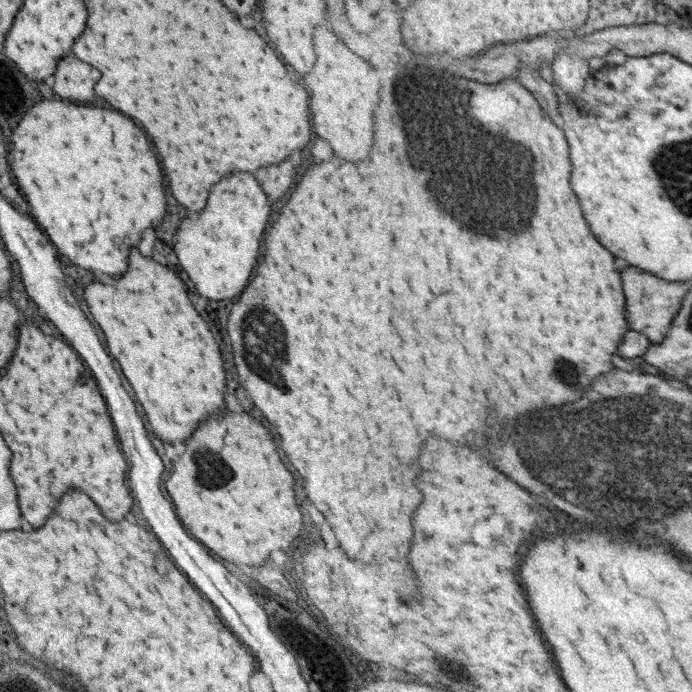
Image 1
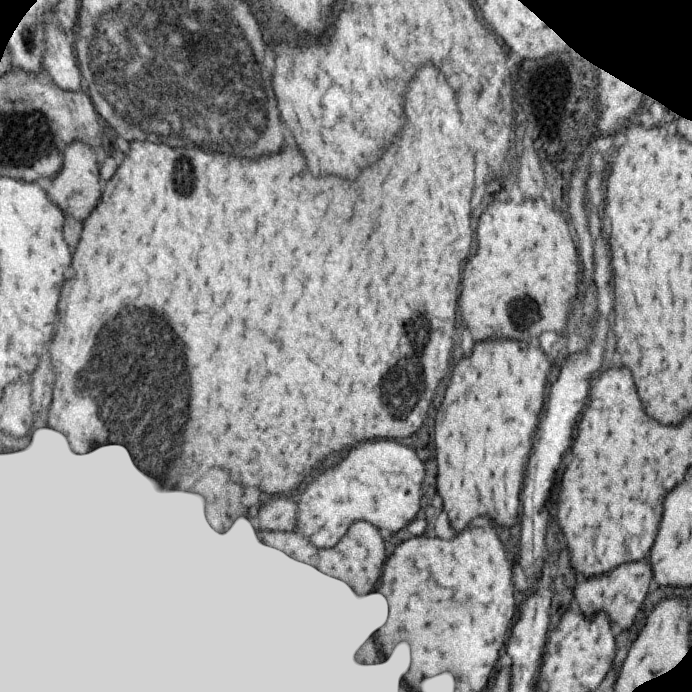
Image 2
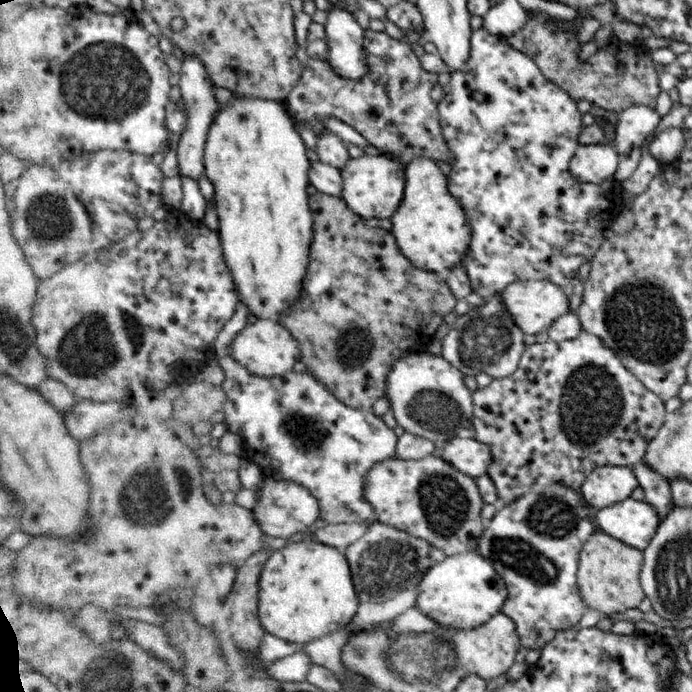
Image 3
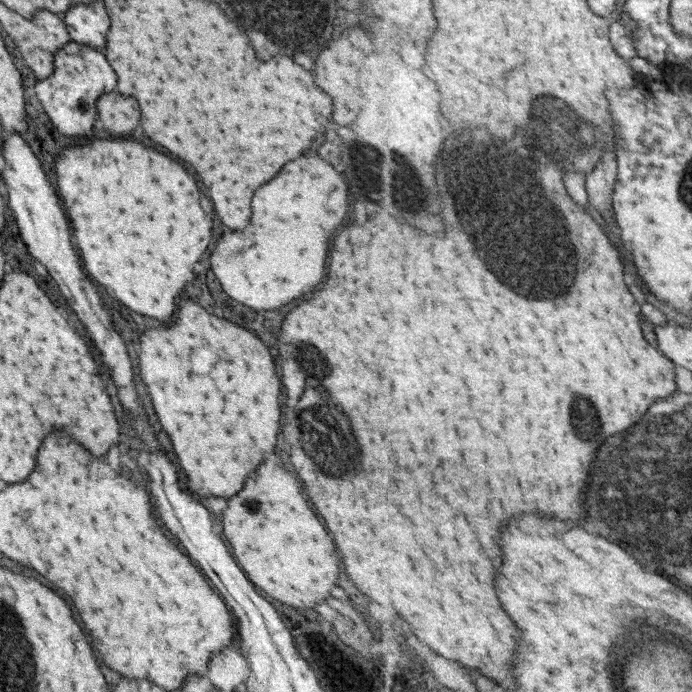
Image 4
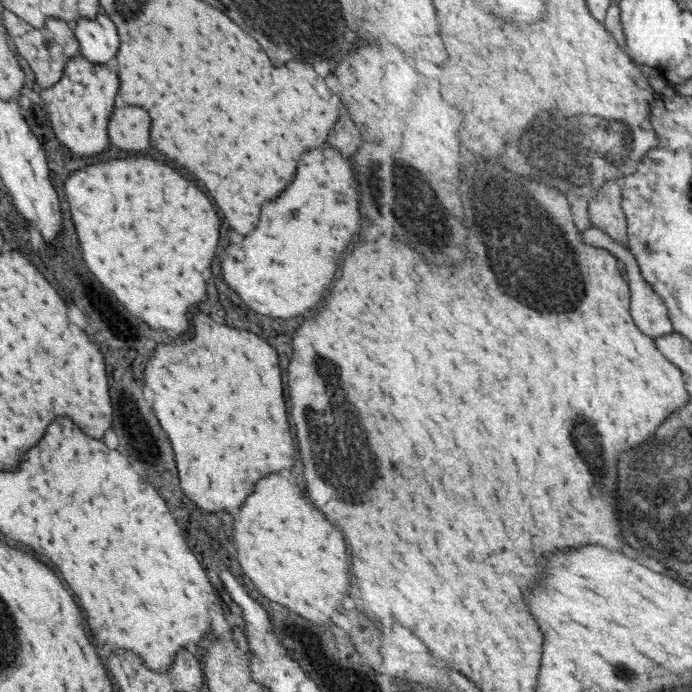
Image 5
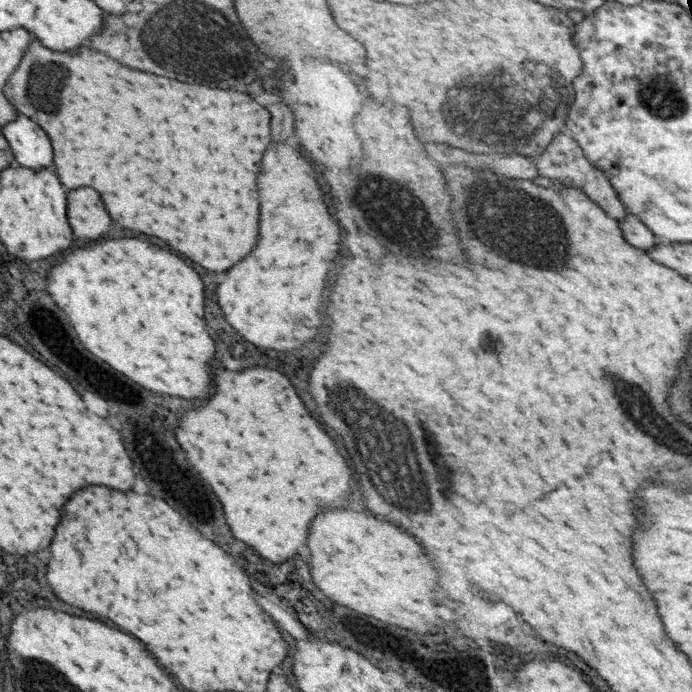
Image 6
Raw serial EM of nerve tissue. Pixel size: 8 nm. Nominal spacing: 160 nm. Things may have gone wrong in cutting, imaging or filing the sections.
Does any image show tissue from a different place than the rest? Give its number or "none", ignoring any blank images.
3

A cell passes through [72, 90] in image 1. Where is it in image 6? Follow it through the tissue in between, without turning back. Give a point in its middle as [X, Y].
[86, 214]

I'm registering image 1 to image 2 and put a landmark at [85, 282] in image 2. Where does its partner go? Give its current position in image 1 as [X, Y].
[593, 239]

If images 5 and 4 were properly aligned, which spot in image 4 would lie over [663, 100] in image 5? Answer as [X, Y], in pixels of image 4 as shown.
[663, 100]

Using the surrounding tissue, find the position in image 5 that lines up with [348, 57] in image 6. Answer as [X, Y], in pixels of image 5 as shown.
[435, 71]

